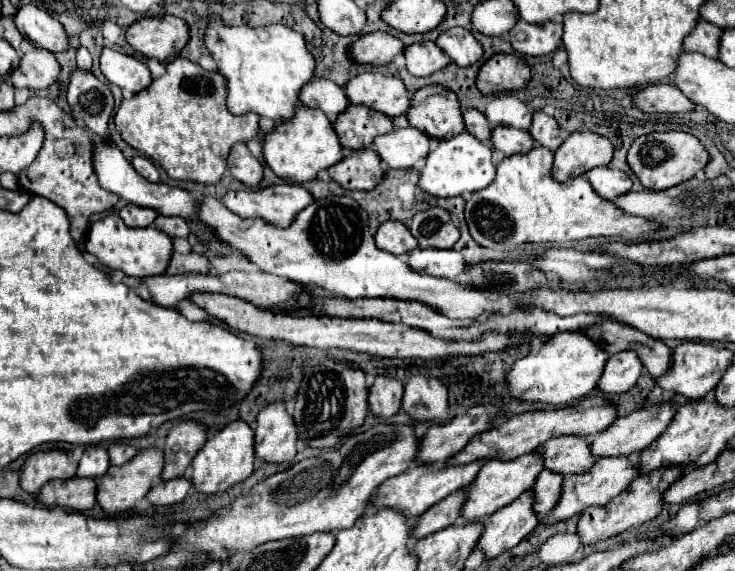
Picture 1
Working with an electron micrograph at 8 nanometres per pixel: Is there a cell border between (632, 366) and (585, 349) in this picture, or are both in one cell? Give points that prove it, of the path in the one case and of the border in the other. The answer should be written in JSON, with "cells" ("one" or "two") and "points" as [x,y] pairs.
{"cells":"two","points":[[596,388],[598,384],[598,379],[601,379],[602,371],[605,369],[605,362],[608,361],[609,356]]}

